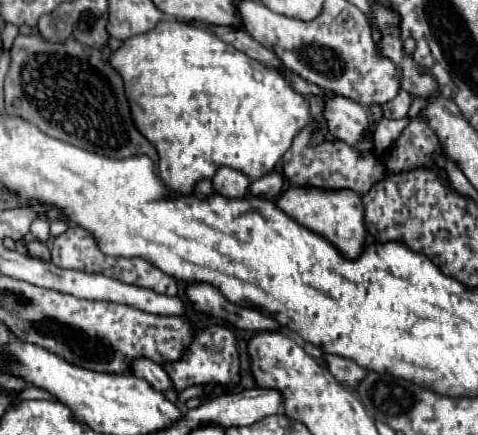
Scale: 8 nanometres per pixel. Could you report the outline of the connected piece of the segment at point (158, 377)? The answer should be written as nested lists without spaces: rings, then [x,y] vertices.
[[[138,357],[136,361],[132,361],[130,371],[132,371],[132,375],[148,381],[150,387],[156,389],[156,391],[172,389],[172,381],[168,379],[168,373],[162,369],[162,365],[154,363],[154,361],[148,361],[146,357]]]

